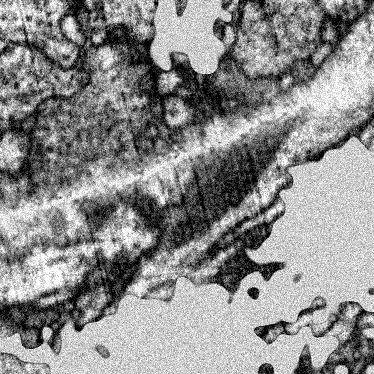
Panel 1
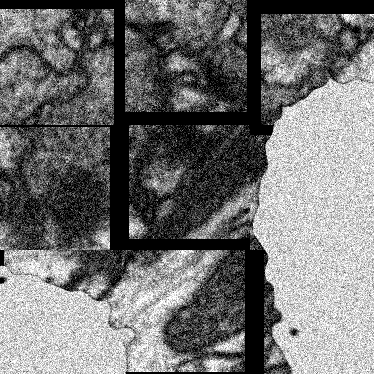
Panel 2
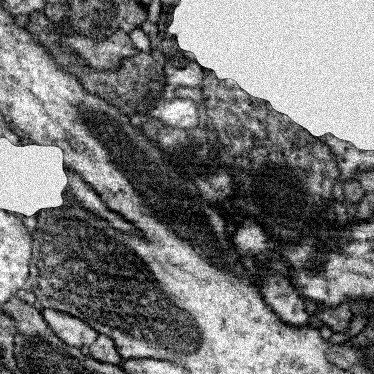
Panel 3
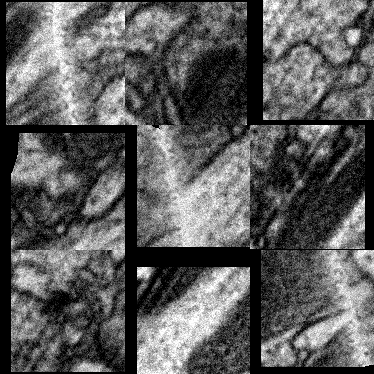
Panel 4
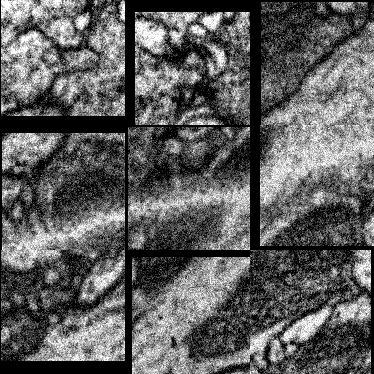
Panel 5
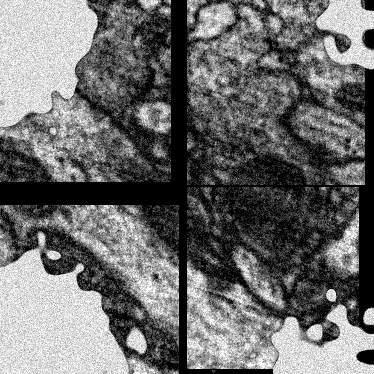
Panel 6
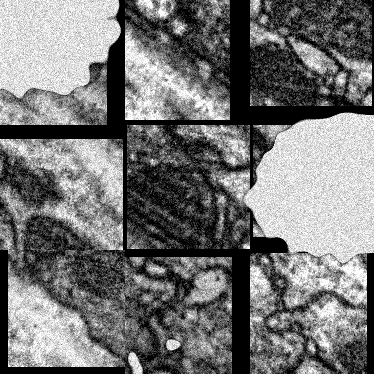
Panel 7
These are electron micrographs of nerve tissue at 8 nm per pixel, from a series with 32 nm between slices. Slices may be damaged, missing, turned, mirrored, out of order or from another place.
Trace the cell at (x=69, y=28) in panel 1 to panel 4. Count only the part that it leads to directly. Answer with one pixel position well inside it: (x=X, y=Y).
(x=354, y=37)

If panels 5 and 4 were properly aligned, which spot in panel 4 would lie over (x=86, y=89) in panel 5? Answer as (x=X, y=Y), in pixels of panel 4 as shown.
(x=359, y=103)

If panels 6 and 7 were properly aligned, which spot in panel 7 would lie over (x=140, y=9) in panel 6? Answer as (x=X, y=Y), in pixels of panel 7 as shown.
(x=146, y=277)

